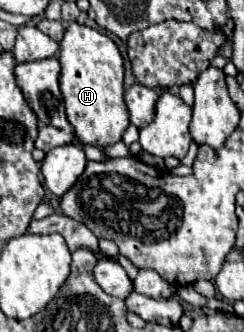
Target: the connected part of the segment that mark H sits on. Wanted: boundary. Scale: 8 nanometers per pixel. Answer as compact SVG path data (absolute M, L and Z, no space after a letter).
M70 22L64 40L60 42L58 60L62 66L60 90L64 96L66 118L72 124L76 138L84 146L90 144L98 148L120 142L130 120L124 104L124 60L114 40L98 30Z

